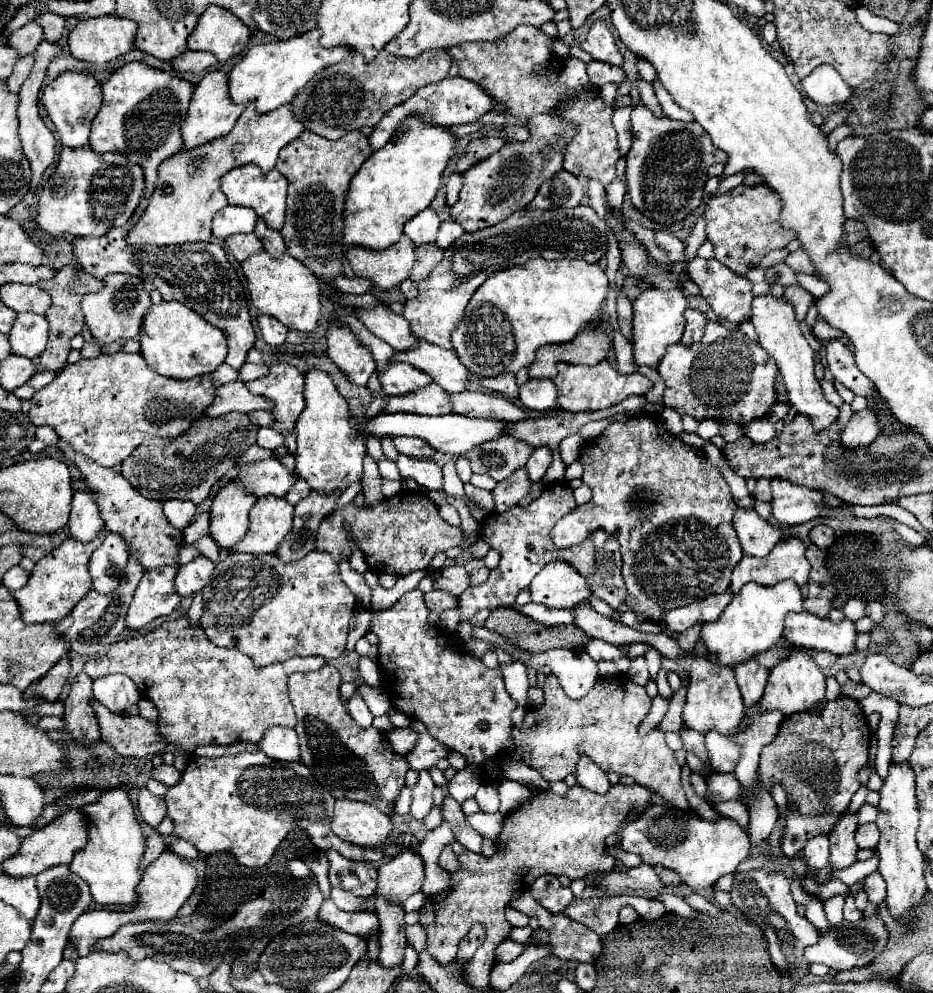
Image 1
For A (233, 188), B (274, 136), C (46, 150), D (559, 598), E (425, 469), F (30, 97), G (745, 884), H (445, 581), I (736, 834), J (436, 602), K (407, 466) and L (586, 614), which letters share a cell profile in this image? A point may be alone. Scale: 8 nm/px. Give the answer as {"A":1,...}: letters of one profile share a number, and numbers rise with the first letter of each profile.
{"A":1,"B":2,"C":3,"D":4,"E":5,"F":3,"G":6,"H":7,"I":8,"J":9,"K":5,"L":10}

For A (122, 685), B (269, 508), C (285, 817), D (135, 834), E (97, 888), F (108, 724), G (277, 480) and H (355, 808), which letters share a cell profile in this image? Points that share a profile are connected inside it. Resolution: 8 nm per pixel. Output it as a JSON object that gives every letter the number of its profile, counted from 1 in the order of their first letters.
{"A":1,"B":2,"C":3,"D":4,"E":4,"F":5,"G":6,"H":7}

